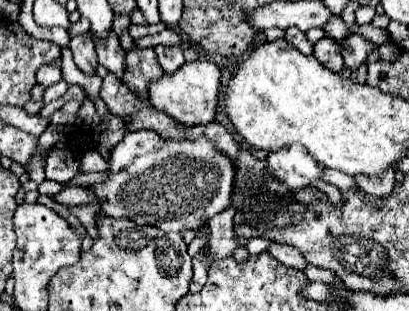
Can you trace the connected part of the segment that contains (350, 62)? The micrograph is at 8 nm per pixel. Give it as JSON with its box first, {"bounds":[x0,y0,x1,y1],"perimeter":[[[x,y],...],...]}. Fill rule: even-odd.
{"bounds":[341,34,373,70],"perimeter":[[[351,34],[341,42],[341,54],[343,54],[345,66],[349,70],[359,68],[361,62],[369,58],[371,50],[373,50],[373,44],[369,40],[365,40],[363,36],[359,36],[359,34]]]}

